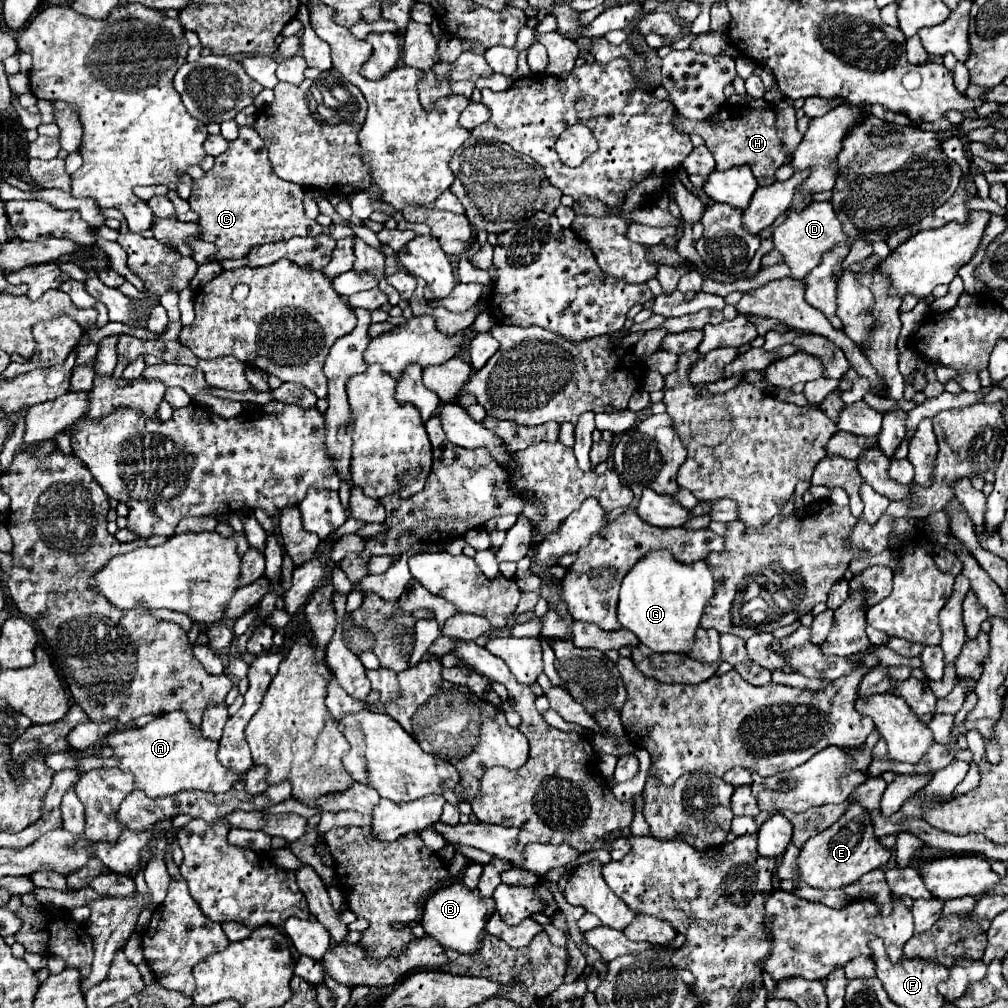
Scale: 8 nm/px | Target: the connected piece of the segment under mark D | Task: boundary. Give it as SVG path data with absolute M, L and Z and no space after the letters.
M812 202L804 210L796 212L790 210L786 214L786 220L774 230L774 248L784 256L784 262L792 270L792 278L804 278L814 266L820 264L820 258L824 252L828 252L836 242L846 240L846 234L842 232L840 220L836 218L830 202Z

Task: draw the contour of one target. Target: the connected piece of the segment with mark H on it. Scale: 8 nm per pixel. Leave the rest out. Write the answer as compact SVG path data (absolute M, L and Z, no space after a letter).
M720 110L714 118L702 120L702 122L694 122L694 120L686 120L678 116L676 128L688 134L700 134L708 150L716 158L718 170L726 170L726 168L740 166L740 164L750 164L758 184L770 186L776 182L776 170L782 164L790 162L790 156L786 156L782 150L774 122L776 122L774 110L746 110L746 114L742 116L736 116L728 110Z

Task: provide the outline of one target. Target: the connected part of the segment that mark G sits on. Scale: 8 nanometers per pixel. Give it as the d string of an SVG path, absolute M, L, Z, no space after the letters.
M648 552L622 580L618 622L654 652L686 652L694 644L694 632L712 594L714 580L704 560L682 564L674 560L672 552Z

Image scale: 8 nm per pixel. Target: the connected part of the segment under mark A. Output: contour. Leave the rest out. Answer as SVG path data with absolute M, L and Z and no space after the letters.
M174 710L166 716L158 716L142 728L128 728L112 732L106 744L120 760L120 770L136 776L136 788L144 790L150 798L170 796L182 790L202 792L228 792L236 782L244 780L244 774L230 772L218 764L218 742L202 736L202 730L192 726L182 710Z

